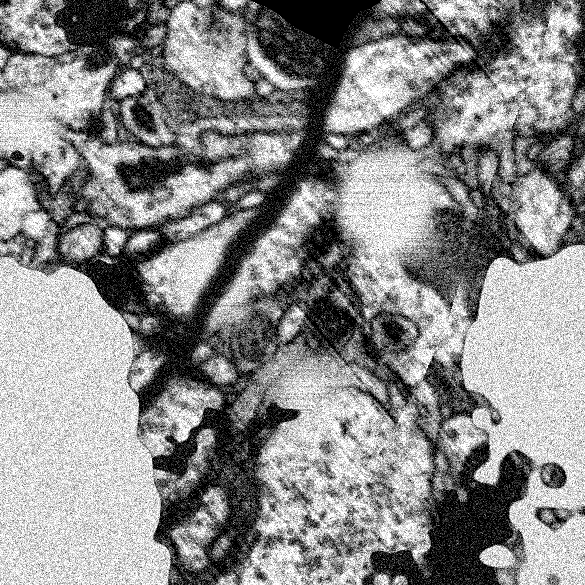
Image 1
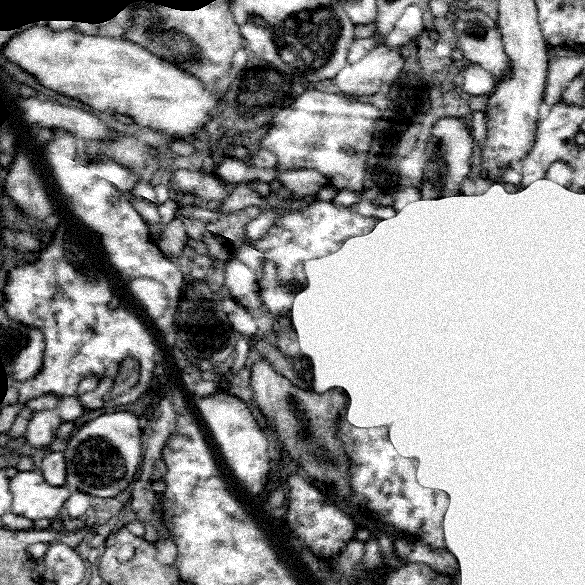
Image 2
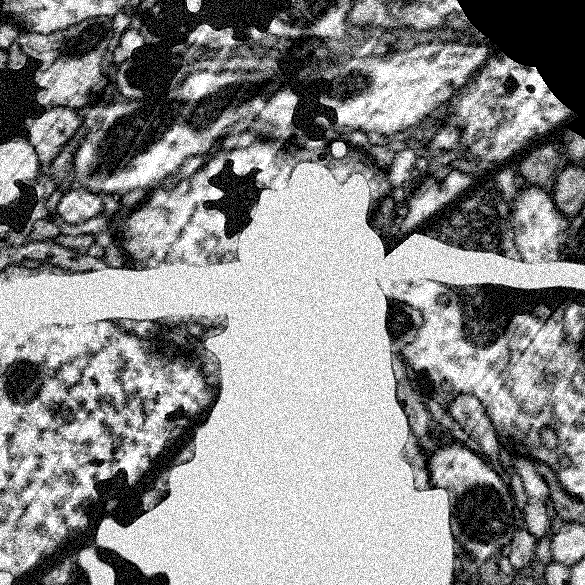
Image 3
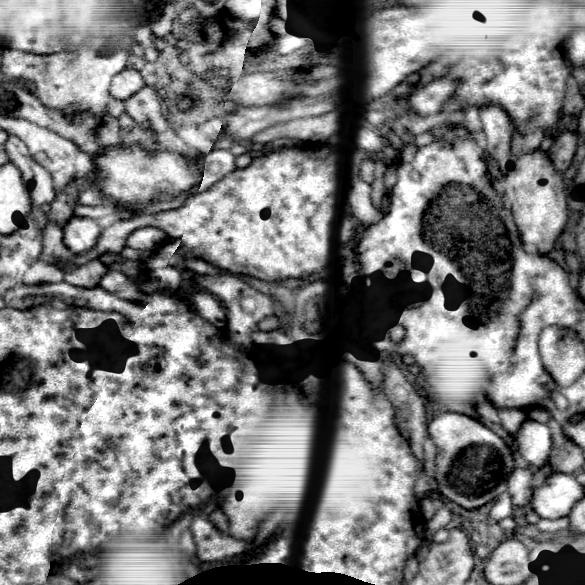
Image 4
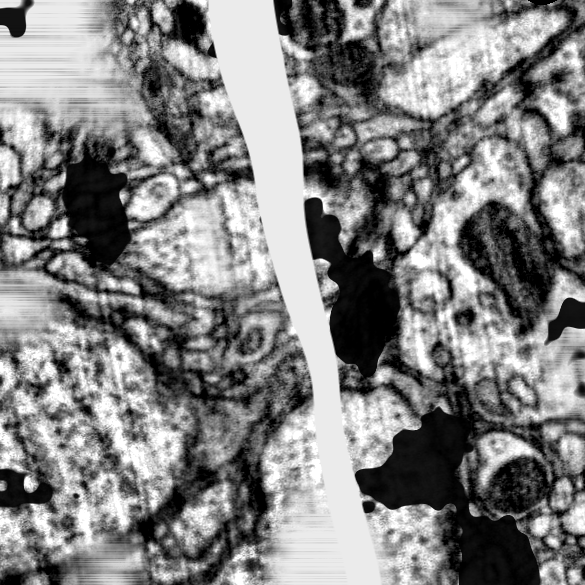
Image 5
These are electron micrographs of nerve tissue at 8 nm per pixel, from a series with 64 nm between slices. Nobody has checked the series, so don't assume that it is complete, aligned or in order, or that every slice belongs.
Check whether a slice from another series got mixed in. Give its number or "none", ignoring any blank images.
none

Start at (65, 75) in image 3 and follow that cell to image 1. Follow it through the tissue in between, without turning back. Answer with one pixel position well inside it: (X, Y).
(70, 88)

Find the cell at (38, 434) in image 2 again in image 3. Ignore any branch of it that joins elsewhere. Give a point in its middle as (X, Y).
(537, 520)

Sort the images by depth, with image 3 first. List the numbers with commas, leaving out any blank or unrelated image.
3, 1, 4, 5, 2

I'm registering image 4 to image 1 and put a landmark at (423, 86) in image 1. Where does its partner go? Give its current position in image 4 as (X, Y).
(415, 58)

